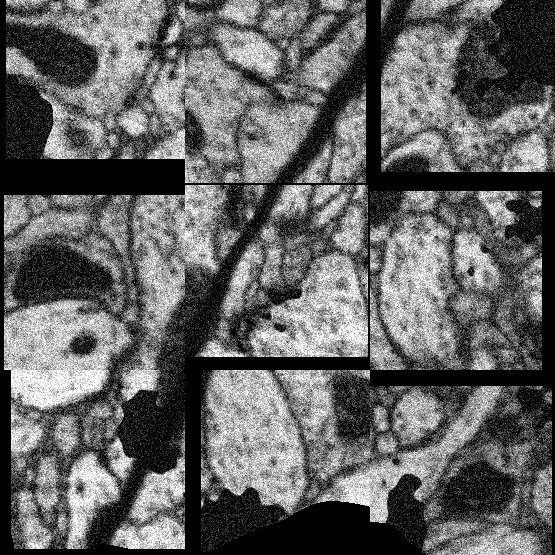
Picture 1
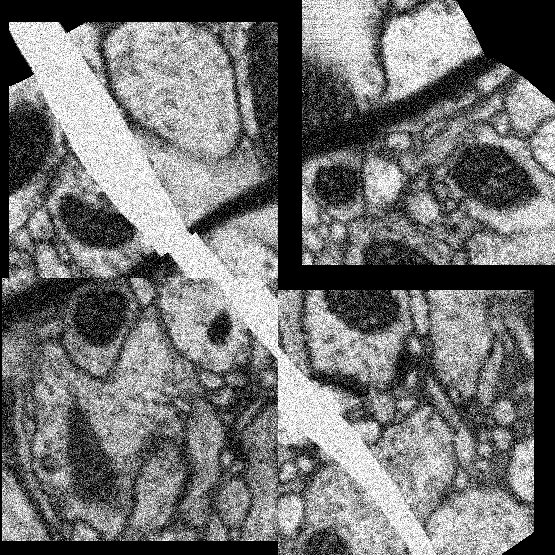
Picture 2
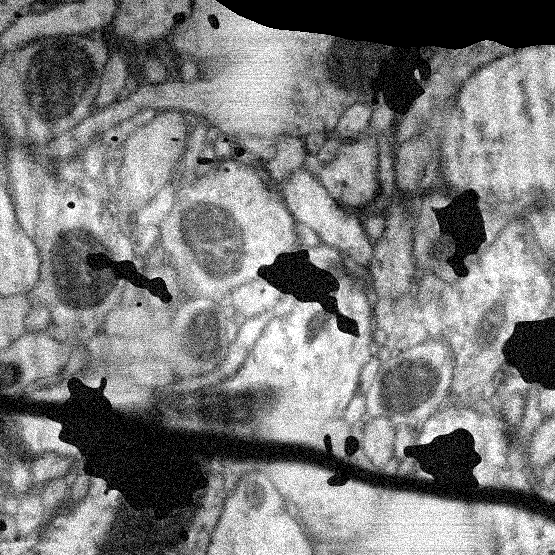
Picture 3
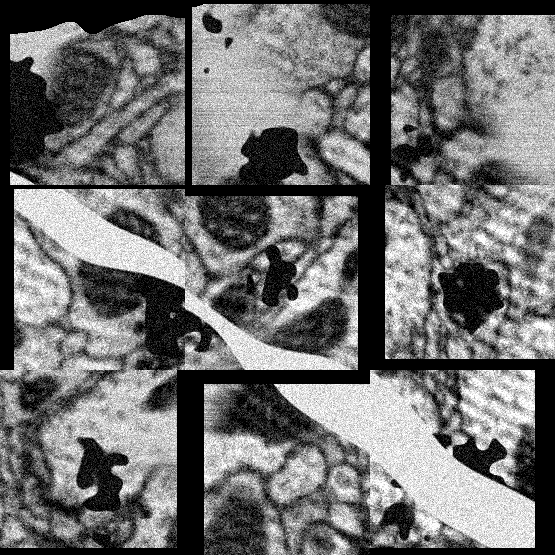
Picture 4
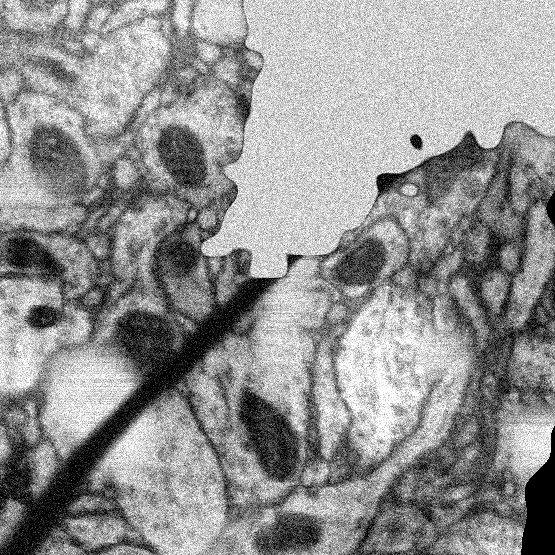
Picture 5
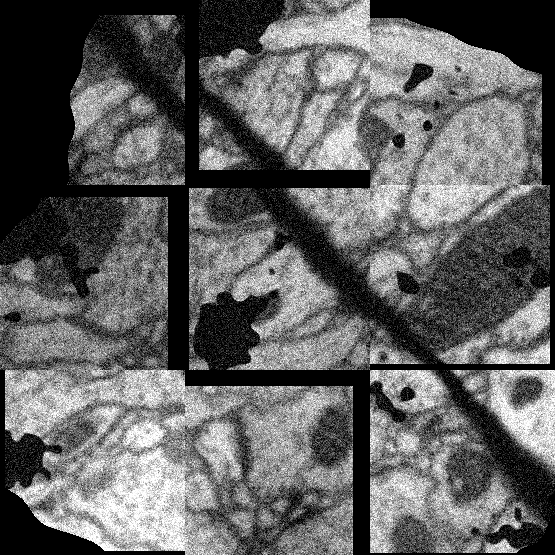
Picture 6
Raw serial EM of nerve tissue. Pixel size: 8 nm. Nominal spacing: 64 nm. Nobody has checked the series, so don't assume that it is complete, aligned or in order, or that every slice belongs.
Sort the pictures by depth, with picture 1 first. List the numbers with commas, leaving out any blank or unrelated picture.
1, 6, 5, 2, 3, 4

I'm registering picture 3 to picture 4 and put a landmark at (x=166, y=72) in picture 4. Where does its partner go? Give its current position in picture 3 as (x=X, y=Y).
(x=151, y=86)

